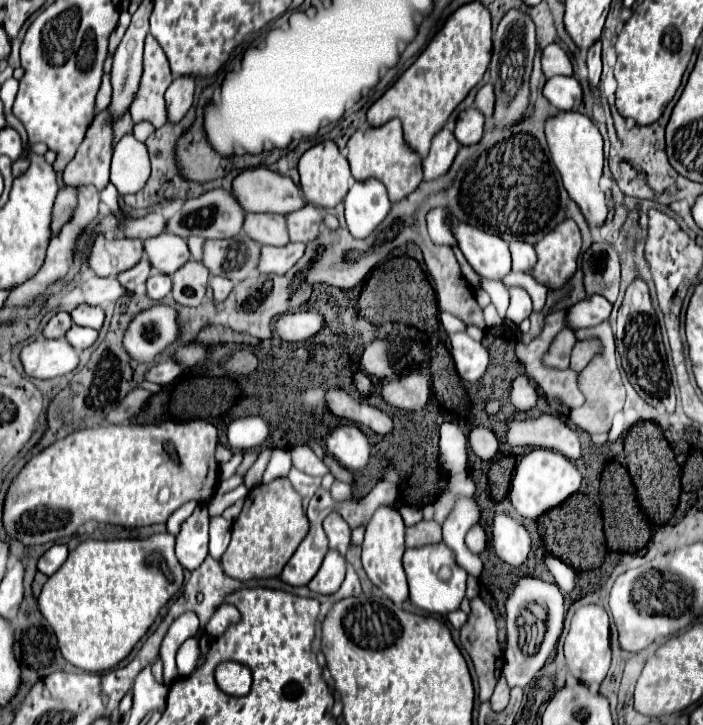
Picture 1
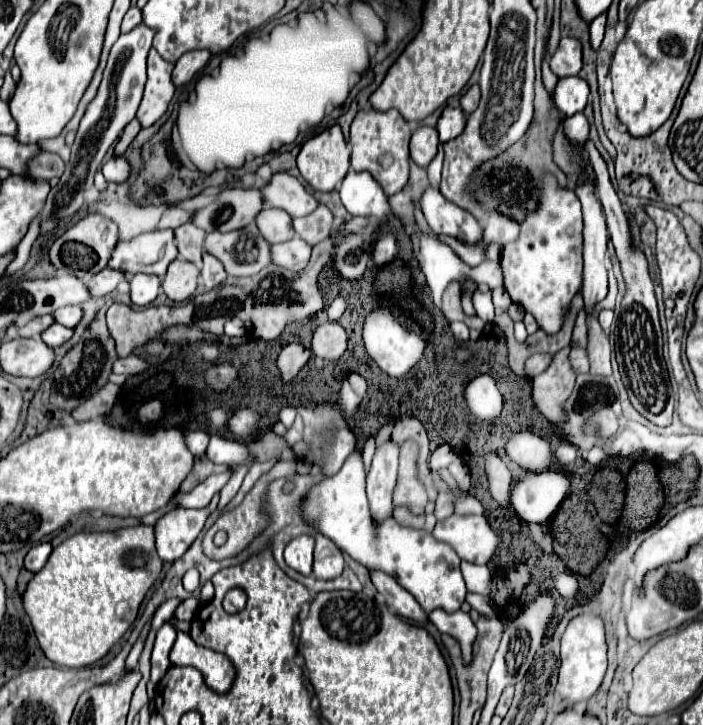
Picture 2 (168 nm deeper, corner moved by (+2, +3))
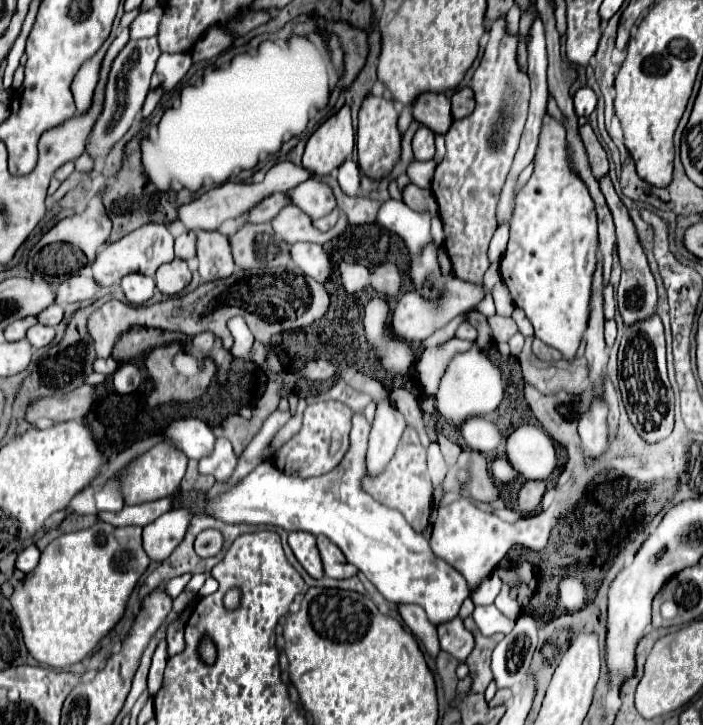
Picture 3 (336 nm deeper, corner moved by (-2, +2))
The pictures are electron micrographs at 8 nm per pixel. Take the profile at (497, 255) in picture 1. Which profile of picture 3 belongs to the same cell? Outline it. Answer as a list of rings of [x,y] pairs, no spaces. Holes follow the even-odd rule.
[[[408,184],[402,196],[412,210],[430,210],[430,216],[438,218],[438,202],[434,202],[434,194],[430,194],[430,188],[422,190],[420,186]]]

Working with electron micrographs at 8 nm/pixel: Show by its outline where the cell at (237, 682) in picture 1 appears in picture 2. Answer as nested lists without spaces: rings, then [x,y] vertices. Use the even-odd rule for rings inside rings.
[[[178,631],[176,635],[174,647],[170,651],[170,661],[172,665],[196,667],[204,675],[206,683],[218,693],[230,689],[230,681],[234,681],[234,667],[226,661],[226,657],[196,645],[184,631]]]

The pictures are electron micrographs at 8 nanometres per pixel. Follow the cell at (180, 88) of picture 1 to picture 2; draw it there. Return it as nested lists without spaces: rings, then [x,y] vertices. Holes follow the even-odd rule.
[[[198,49],[198,51],[188,51],[186,55],[182,55],[176,61],[174,67],[174,85],[180,87],[184,83],[188,83],[210,59],[210,51],[208,49]]]

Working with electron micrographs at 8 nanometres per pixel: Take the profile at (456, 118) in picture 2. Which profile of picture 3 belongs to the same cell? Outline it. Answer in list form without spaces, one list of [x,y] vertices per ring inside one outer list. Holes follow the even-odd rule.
[[[422,94],[414,102],[414,118],[434,130],[436,134],[446,134],[454,118],[450,110],[450,100],[444,94]]]

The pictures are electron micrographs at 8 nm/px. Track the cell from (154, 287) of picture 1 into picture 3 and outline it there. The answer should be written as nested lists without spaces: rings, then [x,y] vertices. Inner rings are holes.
[[[130,274],[130,276],[122,278],[122,290],[130,304],[142,306],[154,296],[156,282],[154,282],[154,278],[144,276],[144,274]]]

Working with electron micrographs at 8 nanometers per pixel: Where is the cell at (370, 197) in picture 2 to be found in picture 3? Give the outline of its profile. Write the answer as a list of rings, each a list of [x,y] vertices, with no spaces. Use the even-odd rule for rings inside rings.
[[[346,160],[340,168],[338,168],[338,184],[342,188],[342,192],[350,198],[358,198],[360,196],[360,168],[356,162]]]

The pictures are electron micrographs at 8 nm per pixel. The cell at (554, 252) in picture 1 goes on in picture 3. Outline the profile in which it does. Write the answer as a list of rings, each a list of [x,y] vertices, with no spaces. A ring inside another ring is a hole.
[[[546,114],[536,150],[536,168],[532,178],[518,192],[514,218],[510,222],[510,242],[500,262],[500,272],[514,304],[522,308],[532,322],[536,338],[560,350],[566,360],[574,358],[586,330],[596,254],[598,232],[594,202],[586,184],[568,166],[564,126]]]

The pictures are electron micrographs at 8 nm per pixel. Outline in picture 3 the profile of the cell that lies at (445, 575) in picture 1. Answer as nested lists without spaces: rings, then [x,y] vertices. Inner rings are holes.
[[[354,414],[350,448],[342,462],[328,474],[318,478],[298,478],[274,470],[268,462],[260,464],[240,484],[230,488],[220,498],[208,502],[206,498],[192,504],[190,510],[206,510],[208,514],[230,524],[266,524],[280,526],[286,532],[310,532],[330,538],[376,588],[394,604],[420,604],[432,624],[452,620],[462,602],[470,596],[466,580],[458,570],[446,566],[430,550],[428,540],[414,532],[398,510],[392,510],[362,490],[366,476],[366,450],[368,450],[370,424],[362,414]]]

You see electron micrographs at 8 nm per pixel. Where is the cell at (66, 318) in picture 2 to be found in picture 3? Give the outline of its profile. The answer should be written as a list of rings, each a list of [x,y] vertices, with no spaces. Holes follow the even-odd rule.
[[[52,304],[42,314],[38,314],[38,320],[46,326],[58,326],[62,318],[64,318],[64,308],[60,304]]]

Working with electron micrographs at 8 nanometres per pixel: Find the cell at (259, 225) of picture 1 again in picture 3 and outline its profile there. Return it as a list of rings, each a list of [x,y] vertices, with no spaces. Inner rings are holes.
[[[288,204],[282,208],[282,212],[278,212],[278,216],[272,220],[272,228],[278,234],[278,238],[282,238],[288,244],[294,242],[316,242],[316,244],[324,244],[328,240],[332,240],[336,236],[334,230],[330,232],[320,232],[312,226],[312,220],[296,206]]]

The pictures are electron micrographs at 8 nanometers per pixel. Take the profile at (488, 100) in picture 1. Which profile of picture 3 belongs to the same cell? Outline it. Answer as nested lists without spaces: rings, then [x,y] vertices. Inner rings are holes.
[[[462,88],[452,96],[452,116],[454,116],[454,120],[460,120],[460,118],[472,114],[474,108],[476,108],[476,102],[474,102],[474,92],[470,88]]]

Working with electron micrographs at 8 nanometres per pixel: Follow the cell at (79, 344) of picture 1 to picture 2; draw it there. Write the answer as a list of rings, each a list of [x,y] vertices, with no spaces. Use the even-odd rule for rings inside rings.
[[[54,323],[54,325],[50,325],[40,337],[42,337],[42,341],[44,341],[46,345],[50,345],[50,347],[58,347],[58,345],[62,345],[64,341],[68,341],[68,339],[72,337],[72,329]]]

